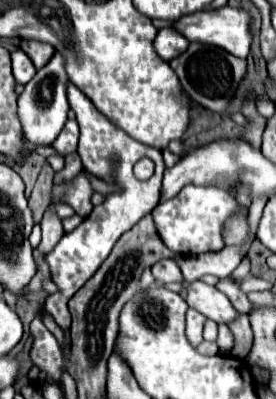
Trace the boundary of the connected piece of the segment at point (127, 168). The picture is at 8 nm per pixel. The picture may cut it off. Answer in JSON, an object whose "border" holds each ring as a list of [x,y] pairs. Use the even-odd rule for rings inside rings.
{"border":[[[72,83],[68,85],[68,101],[80,123],[78,155],[82,159],[84,169],[88,169],[90,173],[94,173],[98,179],[106,181],[108,185],[114,185],[118,191],[104,195],[104,201],[96,205],[94,211],[72,233],[66,233],[48,255],[52,281],[58,285],[58,293],[48,295],[46,311],[54,317],[54,321],[60,327],[70,327],[70,313],[68,313],[66,303],[72,297],[72,293],[76,293],[90,279],[90,275],[96,273],[102,261],[110,255],[110,249],[118,241],[118,237],[126,233],[128,229],[132,229],[144,215],[148,215],[160,203],[162,175],[166,169],[160,149],[148,147],[128,137],[124,131],[120,131],[120,127],[116,127],[108,117],[104,117],[92,105],[92,101],[82,91],[78,91],[78,87]],[[142,157],[150,157],[156,165],[156,171],[148,181],[138,181],[132,173],[134,163]]]}

